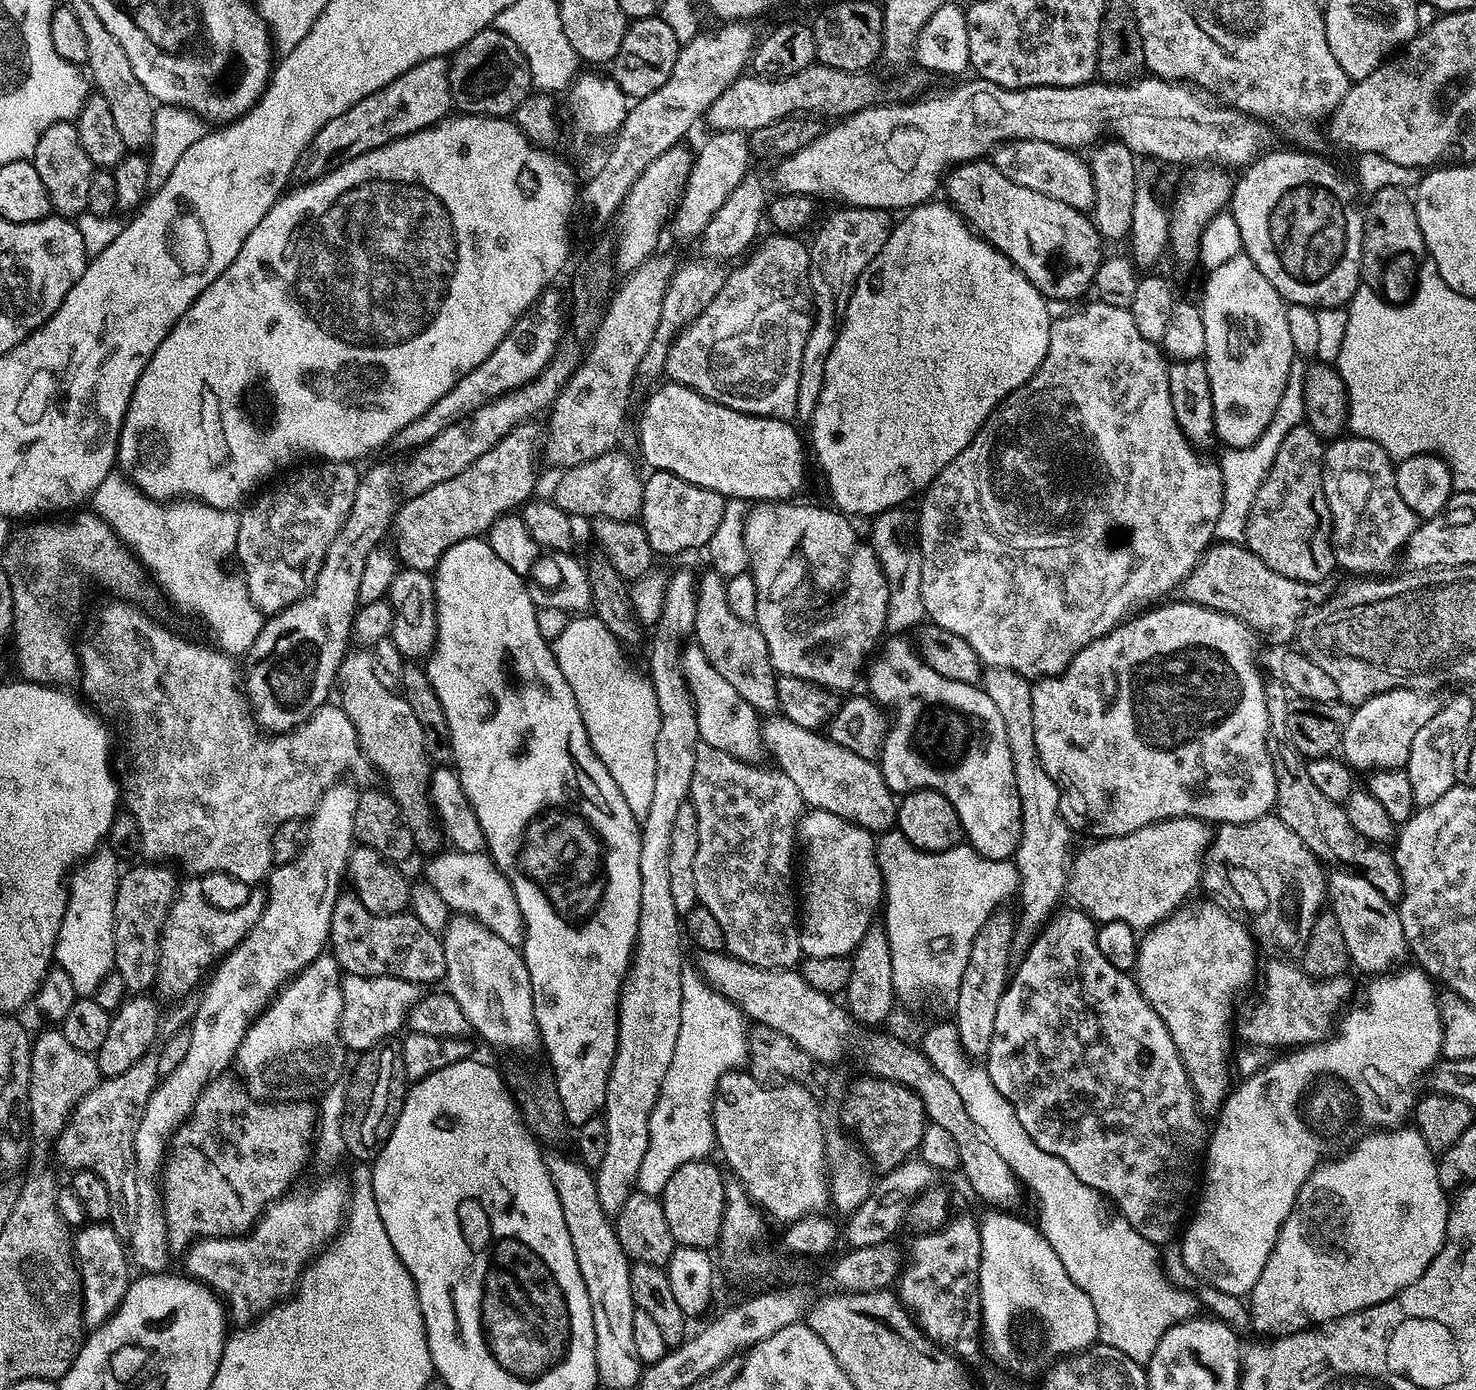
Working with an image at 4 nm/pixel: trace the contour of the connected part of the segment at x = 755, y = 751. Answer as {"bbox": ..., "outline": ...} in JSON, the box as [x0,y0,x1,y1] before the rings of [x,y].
{"bbox":[679,642,765,761],"outline":[[[696,642],[689,643],[683,649],[679,667],[684,672],[692,695],[701,741],[718,750],[726,750],[728,754],[734,754],[740,760],[759,761],[760,752],[765,751],[761,740],[762,720],[750,702],[746,702],[745,698],[714,670],[714,666],[707,661],[706,654]]]}

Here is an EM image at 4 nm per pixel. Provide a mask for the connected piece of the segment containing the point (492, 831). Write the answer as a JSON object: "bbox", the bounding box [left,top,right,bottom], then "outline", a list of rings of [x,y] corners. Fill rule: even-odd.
{"bbox":[426,538,642,1126],"outline":[[[473,538],[450,546],[450,550],[442,554],[438,566],[434,569],[434,583],[436,645],[432,648],[432,655],[427,657],[426,671],[438,694],[438,702],[442,702],[442,710],[446,710],[446,722],[450,722],[454,767],[460,773],[462,790],[482,826],[486,851],[495,862],[496,869],[512,883],[514,898],[524,919],[522,955],[526,962],[526,970],[530,974],[536,1028],[540,1031],[542,1048],[544,1044],[545,1050],[548,1051],[548,1060],[552,1063],[550,1072],[556,1081],[564,1116],[569,1125],[579,1126],[603,1109],[606,1086],[616,1057],[620,988],[624,984],[625,974],[632,967],[632,949],[636,946],[638,934],[638,910],[642,906],[642,877],[638,874],[641,825],[634,818],[634,814],[630,814],[630,806],[626,806],[626,798],[622,798],[622,790],[618,790],[618,782],[610,778],[610,770],[602,766],[588,740],[578,702],[574,702],[574,690],[570,690],[570,682],[566,682],[566,678],[562,678],[562,670],[558,670],[551,643],[547,639],[544,641],[544,636],[540,633],[540,620],[536,617],[538,609],[532,600],[532,593],[525,577],[515,573],[510,566],[502,562],[501,558],[494,554],[487,539]],[[544,800],[550,800],[552,804],[566,804],[568,812],[576,814],[576,838],[580,840],[580,844],[516,844],[524,822],[542,806]]]}

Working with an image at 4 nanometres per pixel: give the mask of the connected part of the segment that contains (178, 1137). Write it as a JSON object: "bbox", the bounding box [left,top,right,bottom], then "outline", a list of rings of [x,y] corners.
{"bbox":[162,1074,317,1253],"outline":[[[225,1074],[215,1080],[211,1080],[202,1090],[198,1102],[194,1102],[192,1113],[189,1114],[178,1131],[172,1135],[172,1143],[168,1149],[167,1157],[162,1169],[162,1195],[164,1198],[164,1217],[168,1227],[168,1250],[169,1253],[187,1253],[188,1249],[197,1240],[203,1240],[206,1236],[242,1236],[250,1231],[257,1220],[264,1215],[264,1209],[280,1199],[293,1187],[296,1175],[304,1168],[304,1163],[309,1162],[314,1152],[314,1141],[317,1139],[317,1105],[312,1100],[290,1100],[287,1102],[265,1102],[256,1099],[248,1093],[247,1088],[239,1079]]]}

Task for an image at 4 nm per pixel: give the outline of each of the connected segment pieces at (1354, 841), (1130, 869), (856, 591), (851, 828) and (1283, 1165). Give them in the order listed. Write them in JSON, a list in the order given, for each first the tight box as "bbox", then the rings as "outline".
[{"bbox":[1266,678,1404,905],"outline":[[[1279,678],[1269,679],[1266,691],[1268,753],[1276,775],[1275,816],[1286,822],[1286,826],[1290,826],[1290,830],[1294,830],[1294,834],[1298,834],[1304,845],[1325,865],[1336,864],[1332,866],[1343,866],[1345,869],[1359,872],[1366,878],[1366,882],[1370,882],[1370,886],[1374,886],[1374,890],[1381,892],[1391,904],[1399,905],[1404,896],[1404,887],[1395,855],[1387,847],[1369,844],[1366,838],[1362,838],[1362,834],[1354,830],[1350,818],[1346,818],[1343,804],[1336,804],[1326,798],[1326,794],[1321,794],[1318,786],[1310,782],[1305,757],[1292,745],[1286,730],[1286,710],[1290,693]]]},{"bbox":[1067,816,1211,930],"outline":[[[1176,816],[1130,834],[1097,839],[1085,852],[1075,853],[1068,874],[1067,899],[1100,924],[1126,922],[1137,930],[1153,928],[1189,899],[1196,884],[1198,888],[1211,841],[1209,823],[1195,816]]]},{"bbox":[744,502,888,694],"outline":[[[760,502],[747,509],[744,522],[744,540],[746,550],[749,552],[750,583],[756,588],[756,618],[754,623],[765,636],[766,646],[769,647],[769,656],[780,676],[802,678],[818,685],[819,688],[831,690],[836,694],[841,694],[840,692],[844,691],[847,693],[852,690],[847,690],[847,688],[852,688],[856,684],[856,668],[862,667],[863,664],[865,667],[870,653],[881,643],[882,637],[885,635],[886,614],[888,613],[888,583],[880,568],[880,560],[876,557],[875,547],[871,543],[867,544],[856,533],[856,528],[852,525],[855,523],[845,513],[832,506],[819,508],[816,504],[792,503]]]},{"bbox":[798,808,884,958],"outline":[[[813,808],[805,811],[804,816],[800,819],[798,829],[798,848],[804,852],[804,885],[799,885],[798,892],[798,923],[800,926],[800,950],[805,957],[813,956],[814,958],[834,958],[835,956],[848,956],[855,952],[858,942],[862,942],[862,938],[866,934],[868,928],[873,927],[875,918],[882,908],[884,898],[884,879],[880,873],[880,867],[876,861],[876,840],[873,833],[864,829],[858,824],[853,824],[846,818],[837,816],[837,814],[828,813],[824,809]]]},{"bbox":[1178,966,1442,1297],"outline":[[[1404,966],[1399,970],[1393,971],[1391,974],[1380,974],[1375,978],[1369,979],[1372,981],[1368,984],[1368,1001],[1361,1008],[1349,1007],[1347,1009],[1349,1012],[1346,1013],[1347,1011],[1345,1011],[1343,1013],[1343,1016],[1345,1015],[1344,1029],[1340,1033],[1337,1031],[1335,1034],[1321,1040],[1318,1044],[1305,1044],[1297,1047],[1295,1050],[1288,1050],[1283,1054],[1277,1055],[1262,1071],[1241,1079],[1239,1081],[1241,1084],[1236,1089],[1232,1088],[1227,1098],[1224,1099],[1224,1103],[1219,1105],[1218,1113],[1220,1112],[1220,1117],[1216,1120],[1216,1129],[1213,1132],[1211,1129],[1210,1135],[1206,1140],[1206,1155],[1202,1161],[1202,1187],[1199,1189],[1198,1199],[1194,1204],[1194,1211],[1191,1213],[1190,1219],[1183,1229],[1182,1237],[1184,1236],[1184,1241],[1179,1241],[1178,1244],[1180,1256],[1184,1259],[1184,1267],[1191,1275],[1193,1272],[1198,1279],[1205,1280],[1210,1287],[1217,1288],[1218,1291],[1225,1292],[1228,1296],[1247,1297],[1254,1290],[1258,1278],[1262,1278],[1262,1270],[1266,1266],[1266,1258],[1270,1258],[1270,1254],[1274,1250],[1276,1239],[1280,1233],[1280,1227],[1286,1222],[1286,1218],[1296,1201],[1297,1194],[1302,1190],[1306,1178],[1310,1178],[1310,1174],[1321,1161],[1329,1154],[1343,1149],[1349,1143],[1349,1141],[1347,1142],[1348,1139],[1356,1142],[1359,1141],[1361,1136],[1373,1130],[1391,1130],[1401,1127],[1407,1121],[1404,1119],[1407,1116],[1409,1119],[1413,1115],[1416,1101],[1422,1092],[1422,1089],[1420,1089],[1420,1084],[1422,1088],[1422,1077],[1430,1073],[1442,1056],[1440,1051],[1442,1046],[1442,1018],[1440,1017],[1438,991],[1436,992],[1437,985],[1432,977],[1419,966],[1408,967]]]}]

